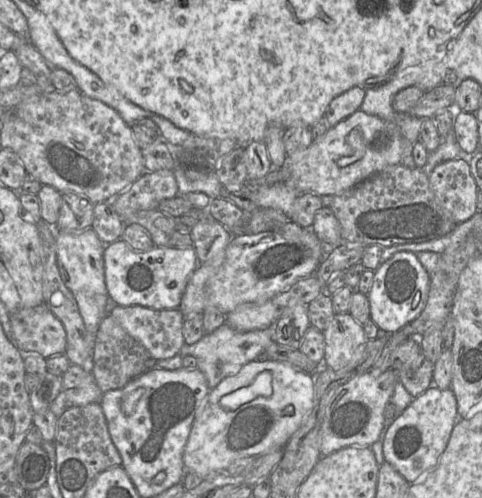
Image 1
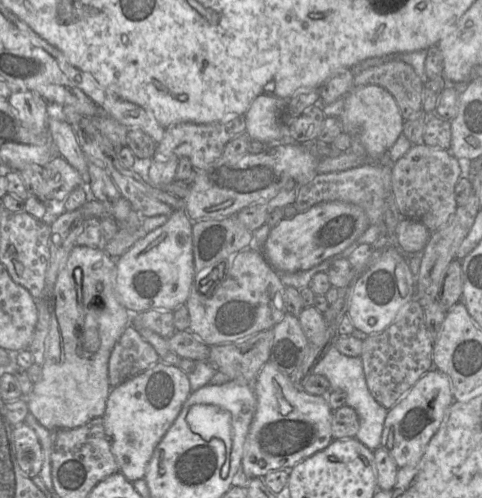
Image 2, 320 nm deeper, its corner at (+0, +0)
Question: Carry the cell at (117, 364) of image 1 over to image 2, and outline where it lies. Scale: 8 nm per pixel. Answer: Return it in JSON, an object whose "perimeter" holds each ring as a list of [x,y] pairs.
{"perimeter":[[[128,325],[110,355],[108,374],[111,388],[144,372],[159,361],[160,357],[154,347],[133,325]]]}

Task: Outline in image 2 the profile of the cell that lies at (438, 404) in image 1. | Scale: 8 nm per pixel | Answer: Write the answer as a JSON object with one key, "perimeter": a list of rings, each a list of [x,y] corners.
{"perimeter":[[[432,368],[388,410],[380,447],[387,451],[399,469],[413,466],[422,458],[454,401],[450,380]]]}

